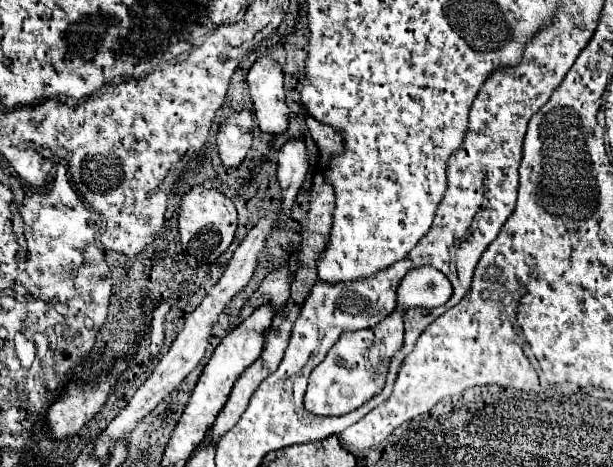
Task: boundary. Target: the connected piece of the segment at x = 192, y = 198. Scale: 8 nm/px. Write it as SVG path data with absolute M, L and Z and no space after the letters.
M202 185L192 187L180 201L178 207L178 229L180 229L180 245L184 249L184 257L190 267L210 265L214 263L232 243L236 233L236 207L224 197L218 189L204 189Z

